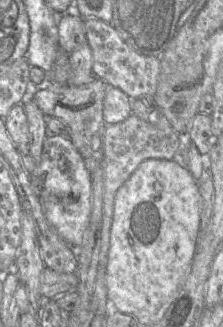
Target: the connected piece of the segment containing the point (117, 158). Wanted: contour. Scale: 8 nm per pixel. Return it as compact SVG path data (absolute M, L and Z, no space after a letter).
M131 114L124 121L107 124L104 131L101 164L104 173L104 193L102 205L100 267L106 267L110 247L110 234L114 213L114 202L117 190L125 183L138 166L147 159L173 160L180 146L180 135L173 129L165 116L159 116L156 123L150 123Z

